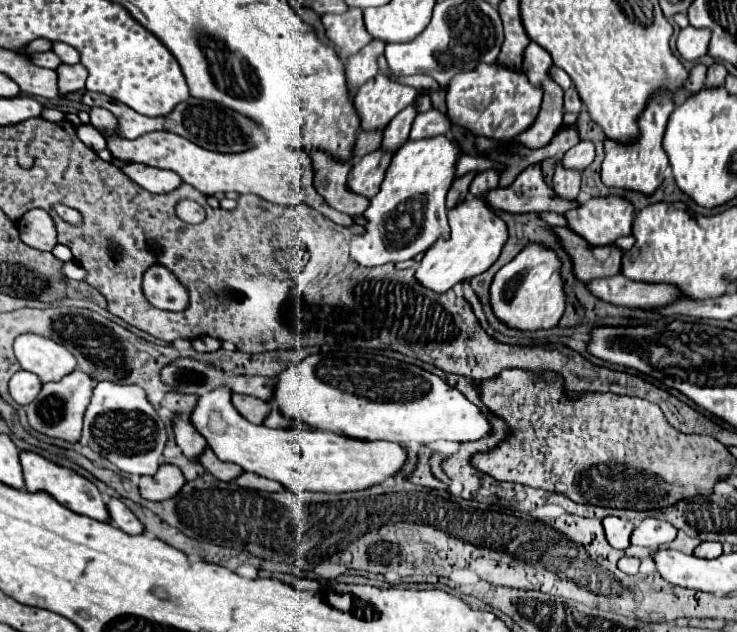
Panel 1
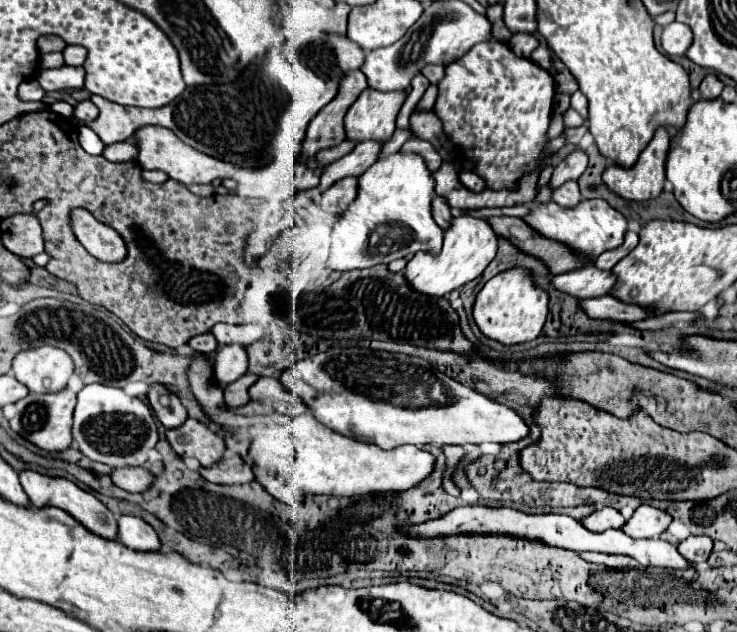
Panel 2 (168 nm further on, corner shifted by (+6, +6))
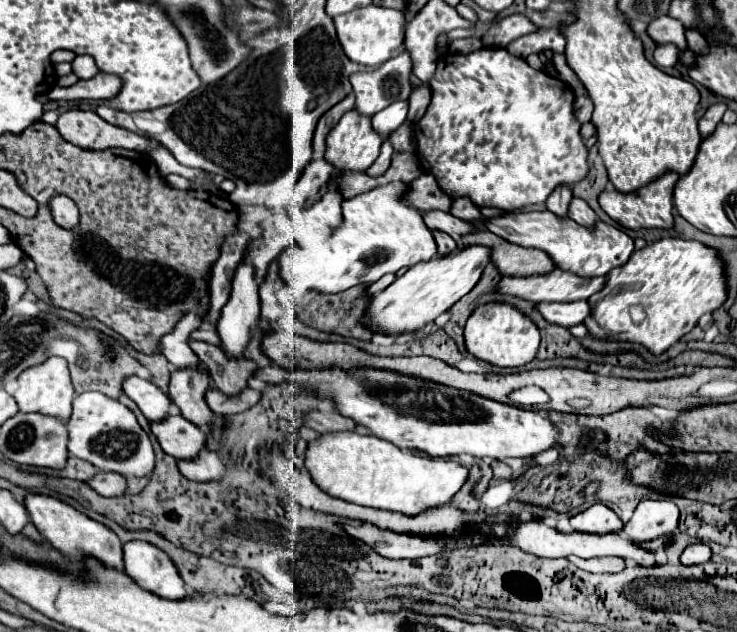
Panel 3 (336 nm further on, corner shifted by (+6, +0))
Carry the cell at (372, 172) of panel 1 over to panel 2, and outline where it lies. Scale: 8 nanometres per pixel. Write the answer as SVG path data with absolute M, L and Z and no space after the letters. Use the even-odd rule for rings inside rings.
M347 176L337 180L335 184L331 184L321 196L321 208L329 214L343 214L349 204L353 202L353 198L357 196L357 176Z

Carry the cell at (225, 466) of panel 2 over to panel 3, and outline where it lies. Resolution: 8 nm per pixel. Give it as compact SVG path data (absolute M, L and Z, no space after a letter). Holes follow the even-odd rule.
M203 448L199 456L191 460L177 460L177 468L185 478L193 482L211 482L215 478L221 478L225 472L219 456L209 448Z

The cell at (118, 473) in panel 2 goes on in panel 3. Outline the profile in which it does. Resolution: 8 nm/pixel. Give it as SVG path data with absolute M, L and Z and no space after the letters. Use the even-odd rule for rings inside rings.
M103 472L103 474L95 474L91 480L87 480L87 484L101 496L121 496L125 494L127 482L121 474L113 474L113 472Z

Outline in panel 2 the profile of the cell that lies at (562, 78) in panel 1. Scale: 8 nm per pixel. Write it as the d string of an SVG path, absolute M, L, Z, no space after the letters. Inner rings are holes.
M539 46L539 48L535 50L535 54L531 56L531 60L533 60L537 66L541 66L543 70L547 70L547 72L555 66L555 62L553 62L553 52L551 52L547 46Z

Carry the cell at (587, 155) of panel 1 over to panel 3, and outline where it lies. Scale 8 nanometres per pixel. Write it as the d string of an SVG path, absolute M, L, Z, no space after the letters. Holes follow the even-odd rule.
M561 188L561 192L553 192L553 196L549 196L547 200L547 210L551 210L553 214L567 218L567 210L569 210L569 202L571 202L571 188Z

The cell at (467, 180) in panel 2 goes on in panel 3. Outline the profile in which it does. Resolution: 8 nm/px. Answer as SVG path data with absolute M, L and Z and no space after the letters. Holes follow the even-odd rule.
M453 200L449 214L453 214L453 216L459 218L459 220L471 222L471 224L481 218L479 208L473 208L473 204L469 204L469 200Z

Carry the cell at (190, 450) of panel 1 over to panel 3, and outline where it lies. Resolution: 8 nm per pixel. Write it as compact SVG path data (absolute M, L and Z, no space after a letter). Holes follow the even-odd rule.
M127 376L121 386L123 386L123 392L139 406L139 410L149 422L163 420L169 414L171 400L153 382L143 380L139 376Z

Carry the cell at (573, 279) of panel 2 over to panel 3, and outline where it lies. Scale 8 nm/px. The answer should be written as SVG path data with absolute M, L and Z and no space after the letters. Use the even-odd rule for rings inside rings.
M555 268L541 276L503 276L497 284L499 294L517 296L529 302L575 302L587 300L601 290L605 278L581 278L573 272Z

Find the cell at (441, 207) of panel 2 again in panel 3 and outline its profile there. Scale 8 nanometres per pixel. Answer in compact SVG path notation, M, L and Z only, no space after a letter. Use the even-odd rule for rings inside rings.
M435 230L433 238L435 238L435 244L437 244L437 256L451 256L451 254L457 252L457 244L449 234Z

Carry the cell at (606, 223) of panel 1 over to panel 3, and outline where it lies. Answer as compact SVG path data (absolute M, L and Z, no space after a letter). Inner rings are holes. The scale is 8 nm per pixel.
M515 212L515 214L501 214L495 218L485 218L485 228L493 234L497 234L503 240L509 240L511 244L519 244L523 248L539 248L551 256L557 268L569 270L577 276L589 278L589 276L605 276L609 270L623 266L631 252L633 252L633 240L619 228L597 222L597 228L581 228L571 218L561 220L559 216L553 216L553 212ZM589 258L599 258L599 268L595 272L585 272L583 266Z

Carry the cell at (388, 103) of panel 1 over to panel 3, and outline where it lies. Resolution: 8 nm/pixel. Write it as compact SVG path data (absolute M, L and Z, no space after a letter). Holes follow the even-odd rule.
M347 112L339 124L327 134L325 142L325 160L335 170L353 170L353 172L365 172L373 160L377 158L377 152L381 148L381 136L371 128L371 118L365 120L365 116L357 116L357 112Z

